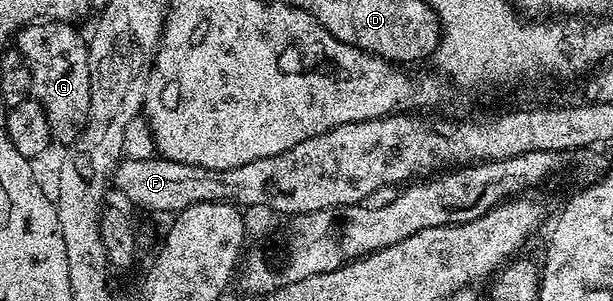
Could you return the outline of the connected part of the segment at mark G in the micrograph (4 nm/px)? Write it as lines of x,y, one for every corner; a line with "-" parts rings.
36,20
17,35
17,49
23,53
31,73
31,94
45,108
51,137
70,144
86,128
89,116
89,60
85,38
70,22

